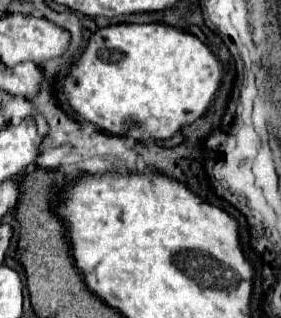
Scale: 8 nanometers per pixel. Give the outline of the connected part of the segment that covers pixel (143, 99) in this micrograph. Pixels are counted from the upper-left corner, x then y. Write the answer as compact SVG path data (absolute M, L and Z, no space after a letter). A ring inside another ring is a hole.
M121 23L93 33L83 57L63 79L63 93L83 119L111 135L133 137L135 141L165 141L183 127L199 121L209 111L223 75L223 63L195 35L163 23Z

